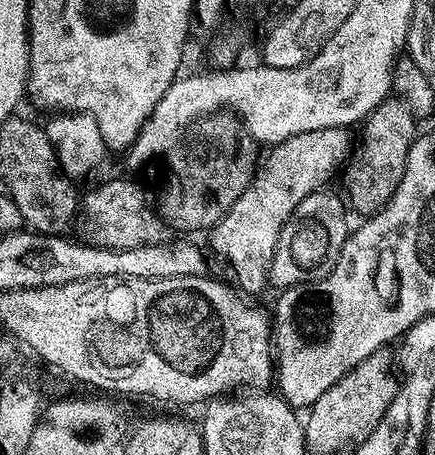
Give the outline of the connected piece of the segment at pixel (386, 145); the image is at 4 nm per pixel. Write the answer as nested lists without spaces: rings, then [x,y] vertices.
[[[396,97],[385,99],[360,124],[361,140],[356,140],[351,154],[343,168],[345,175],[344,198],[348,206],[362,211],[368,217],[381,210],[388,199],[393,198],[395,189],[403,177],[407,153],[419,134],[418,120],[413,110]]]

